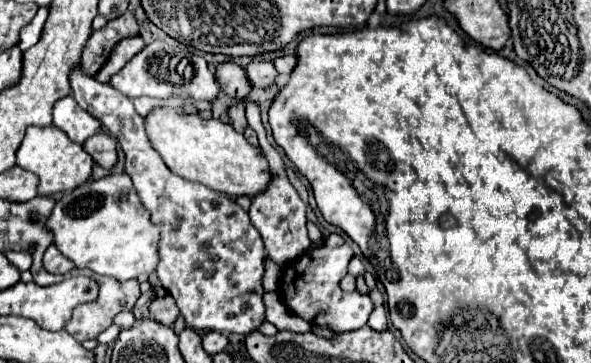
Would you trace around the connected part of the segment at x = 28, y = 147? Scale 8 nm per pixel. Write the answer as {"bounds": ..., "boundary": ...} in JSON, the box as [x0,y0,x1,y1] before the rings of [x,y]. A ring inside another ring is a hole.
{"bounds":[17,126,95,196],"boundary":[[[31,126],[25,134],[19,150],[17,150],[17,164],[21,164],[25,170],[37,174],[41,196],[53,196],[53,194],[59,194],[59,192],[71,192],[77,186],[85,184],[91,176],[91,170],[93,170],[95,162],[83,150],[81,144],[71,142],[61,130],[55,130],[55,126],[47,126],[47,128]],[[55,142],[61,142],[57,152],[53,152]]]}

